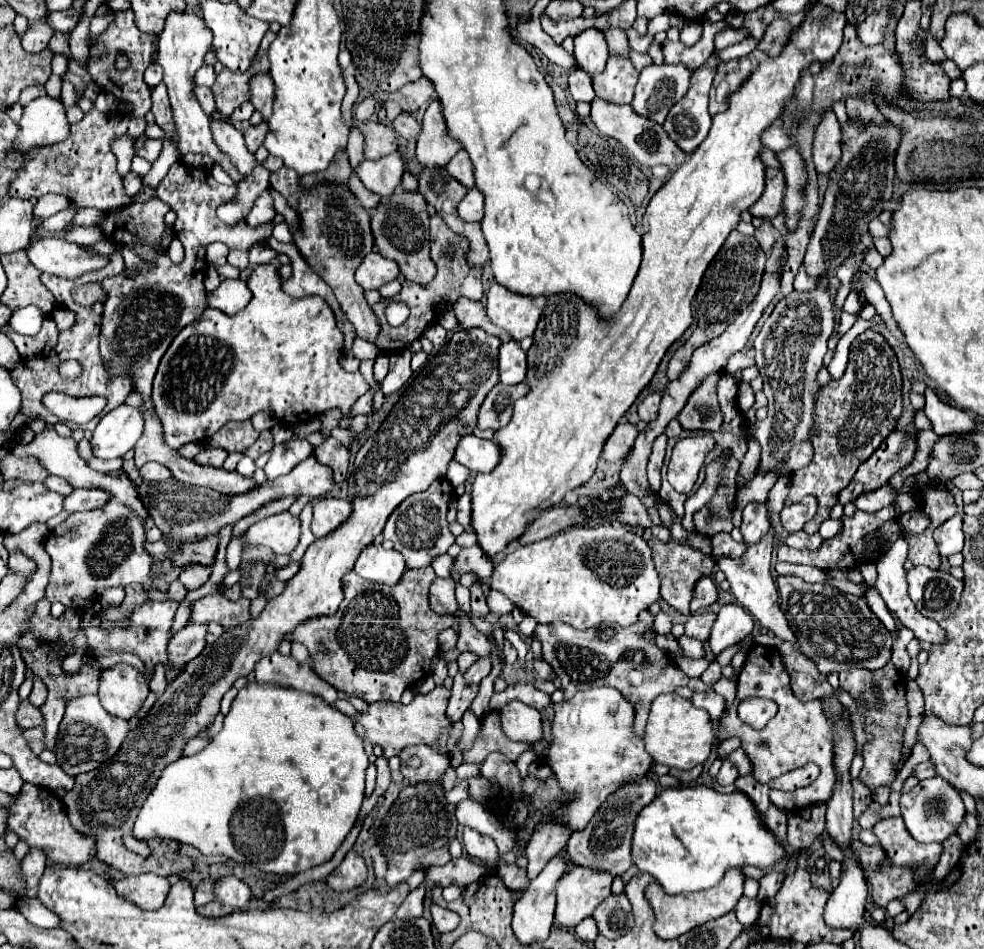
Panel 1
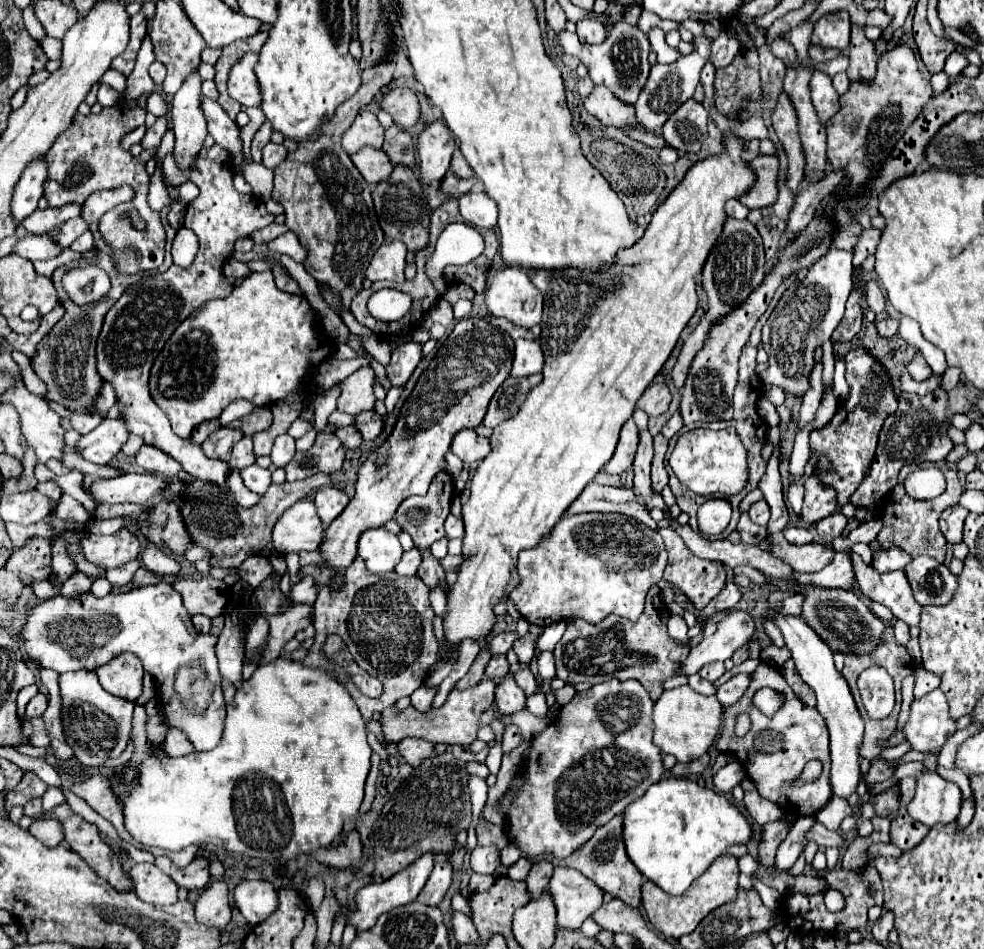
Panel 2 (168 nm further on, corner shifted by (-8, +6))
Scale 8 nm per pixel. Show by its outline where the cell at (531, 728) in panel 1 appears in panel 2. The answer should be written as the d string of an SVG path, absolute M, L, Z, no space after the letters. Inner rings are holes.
M507 675L497 687L495 687L495 703L503 715L517 713L525 709L525 693L521 687L513 681L511 675Z

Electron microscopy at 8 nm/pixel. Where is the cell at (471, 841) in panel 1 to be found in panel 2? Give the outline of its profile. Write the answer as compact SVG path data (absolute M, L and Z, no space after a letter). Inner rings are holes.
M489 845L489 847L477 847L473 853L471 853L471 869L475 873L485 873L485 875L491 875L495 873L495 869L499 867L499 851Z

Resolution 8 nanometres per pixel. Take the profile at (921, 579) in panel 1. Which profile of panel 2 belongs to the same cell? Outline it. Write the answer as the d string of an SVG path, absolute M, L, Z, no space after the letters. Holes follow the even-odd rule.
M925 555L913 557L913 561L905 567L905 575L919 605L945 605L957 589L957 577L951 575L943 563Z

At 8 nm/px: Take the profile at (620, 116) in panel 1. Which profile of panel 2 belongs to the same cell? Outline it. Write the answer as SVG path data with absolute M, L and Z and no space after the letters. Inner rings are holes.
M595 85L591 95L583 99L583 105L603 125L613 125L613 127L637 125L635 109L631 105L625 105L623 101L617 101L609 93L609 89L605 89L605 85Z

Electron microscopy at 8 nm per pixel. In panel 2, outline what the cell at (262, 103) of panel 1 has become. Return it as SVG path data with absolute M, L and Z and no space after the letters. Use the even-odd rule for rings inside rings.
M245 53L229 73L229 95L243 107L259 107L261 95L257 93L257 77L253 77L253 65L257 63L255 53Z

